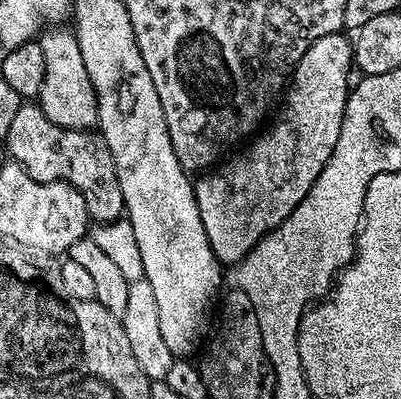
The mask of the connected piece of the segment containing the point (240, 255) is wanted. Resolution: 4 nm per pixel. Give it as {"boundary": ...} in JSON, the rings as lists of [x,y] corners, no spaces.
{"boundary":[[[336,33],[313,41],[313,45],[305,49],[301,61],[291,72],[289,86],[282,96],[283,108],[280,109],[275,124],[264,135],[256,134],[246,144],[248,147],[232,163],[227,163],[224,167],[216,166],[200,174],[200,179],[194,180],[195,200],[201,213],[201,225],[205,225],[205,237],[209,237],[209,245],[220,264],[239,263],[271,230],[280,227],[307,196],[321,169],[325,169],[341,133],[349,84],[352,82],[353,43],[345,36],[346,34]]]}

